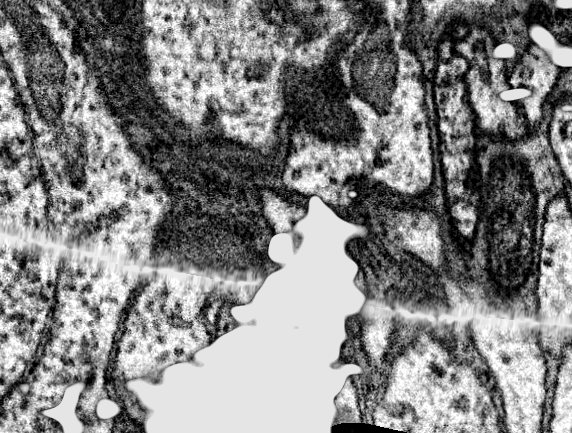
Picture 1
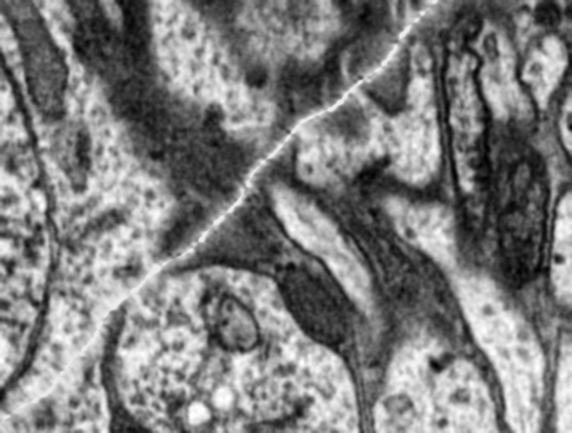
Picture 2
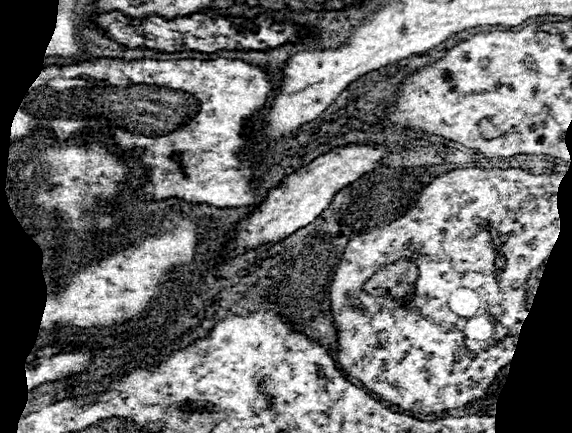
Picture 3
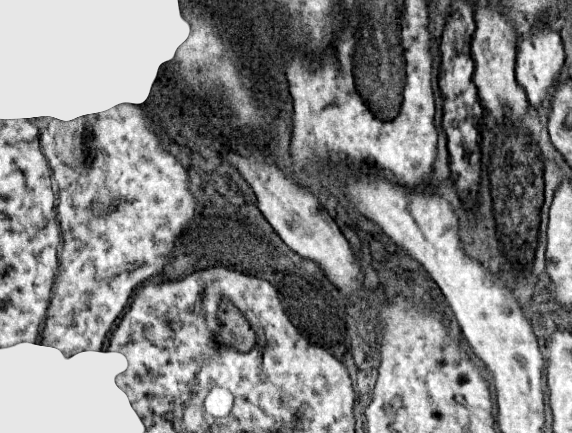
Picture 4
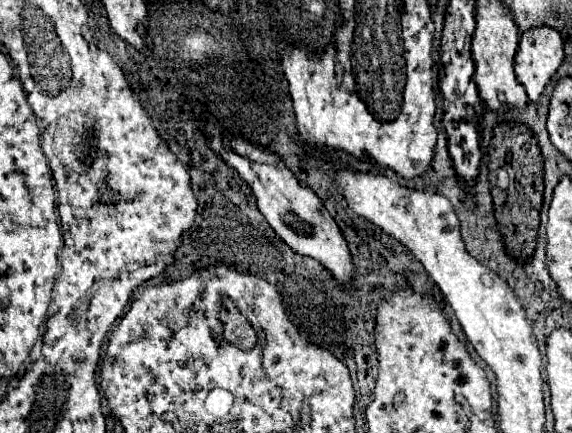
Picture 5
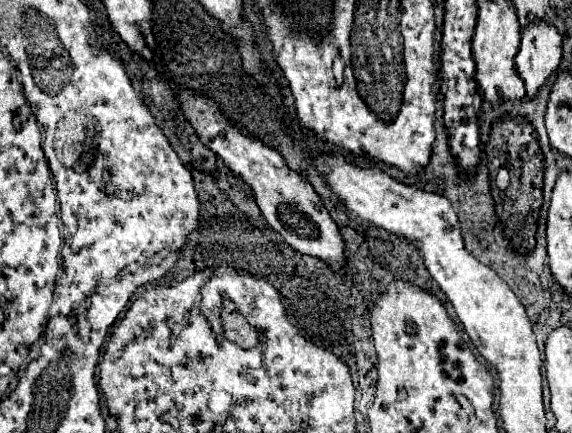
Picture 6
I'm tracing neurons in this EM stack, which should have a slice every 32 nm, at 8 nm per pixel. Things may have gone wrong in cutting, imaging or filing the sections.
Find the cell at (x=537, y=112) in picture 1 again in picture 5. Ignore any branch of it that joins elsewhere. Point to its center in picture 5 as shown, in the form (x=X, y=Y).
(x=540, y=53)

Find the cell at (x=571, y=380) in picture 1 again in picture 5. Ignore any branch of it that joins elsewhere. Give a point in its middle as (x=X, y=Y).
(x=571, y=373)

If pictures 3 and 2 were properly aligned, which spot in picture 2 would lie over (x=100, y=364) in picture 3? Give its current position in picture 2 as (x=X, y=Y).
(x=116, y=50)

